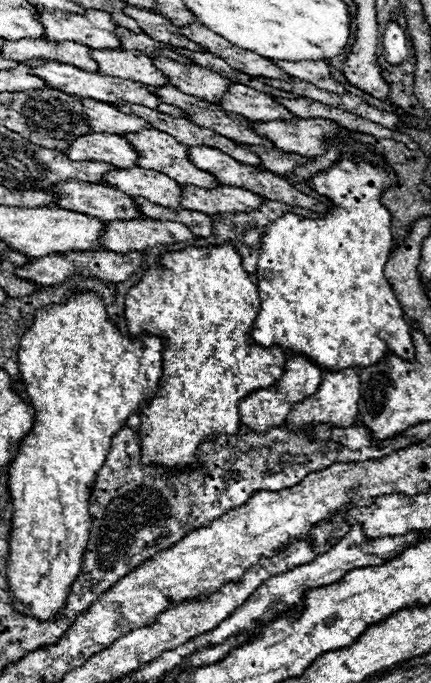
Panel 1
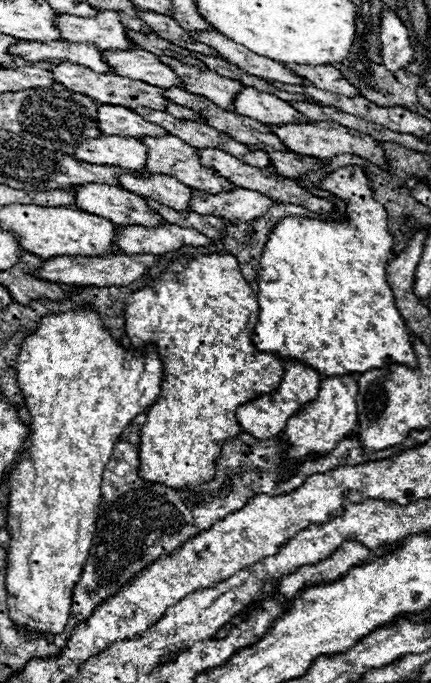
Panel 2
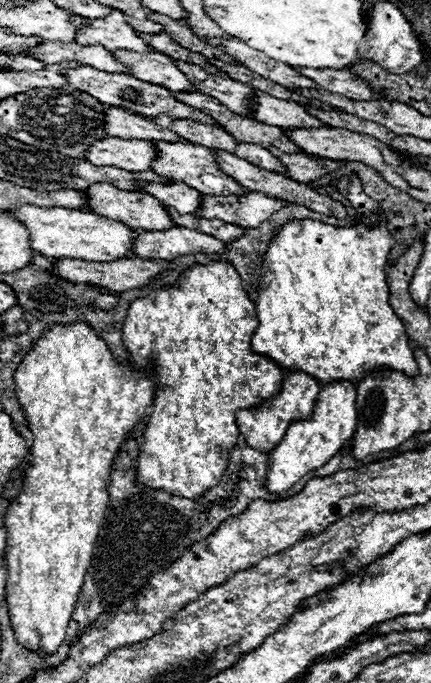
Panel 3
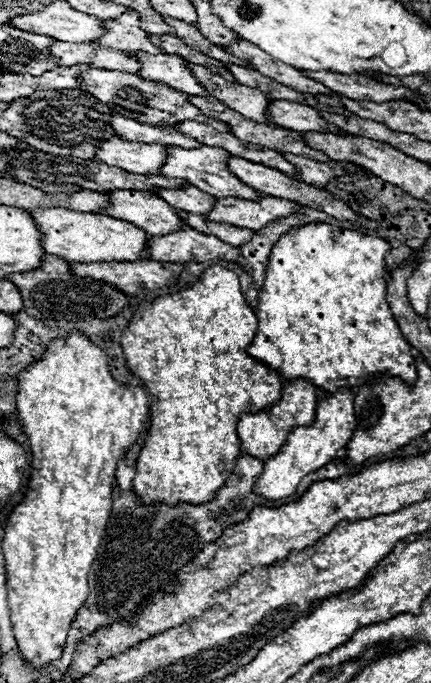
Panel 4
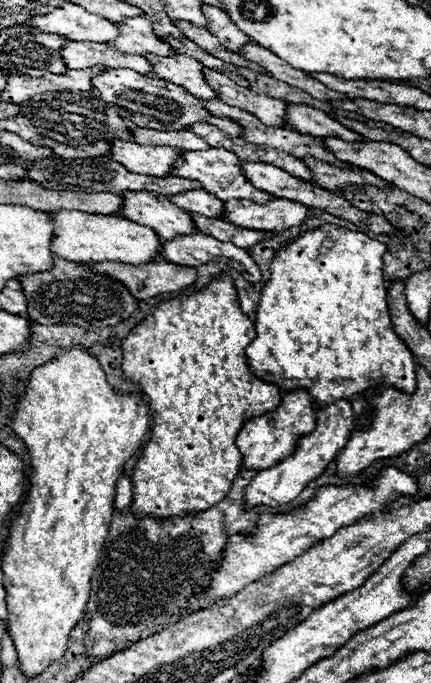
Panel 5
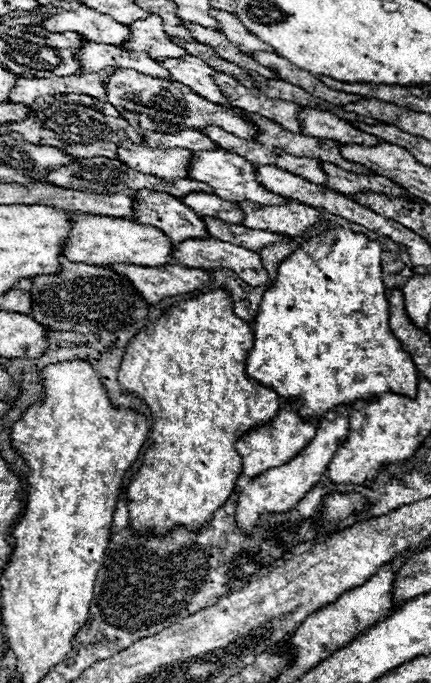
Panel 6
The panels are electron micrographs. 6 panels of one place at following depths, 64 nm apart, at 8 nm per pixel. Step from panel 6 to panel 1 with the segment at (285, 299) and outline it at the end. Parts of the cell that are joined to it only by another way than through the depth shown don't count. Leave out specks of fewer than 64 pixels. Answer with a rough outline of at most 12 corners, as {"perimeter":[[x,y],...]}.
{"perimeter":[[342,154],[326,218],[264,230],[264,348],[326,370],[412,360],[384,276],[396,186]]}

